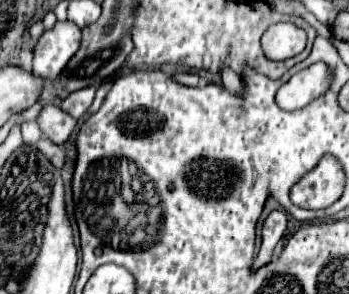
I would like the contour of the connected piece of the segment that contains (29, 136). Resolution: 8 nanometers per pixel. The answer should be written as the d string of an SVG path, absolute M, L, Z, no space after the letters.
M35 120L23 122L21 130L23 130L23 142L25 144L35 144L41 138L41 128L39 128L39 124Z

